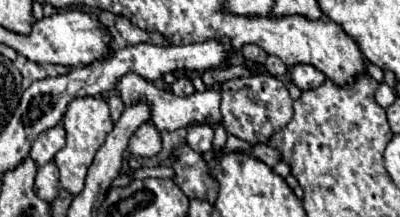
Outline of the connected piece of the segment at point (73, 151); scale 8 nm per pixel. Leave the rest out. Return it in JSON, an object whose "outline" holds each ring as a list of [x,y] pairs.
{"outline":[[[85,96],[85,98],[75,98],[63,118],[63,126],[67,132],[67,144],[55,154],[55,164],[59,168],[61,174],[61,188],[65,188],[67,192],[71,192],[73,196],[77,196],[83,190],[85,184],[85,176],[87,170],[95,158],[95,152],[103,146],[105,136],[111,132],[113,124],[111,124],[111,116],[109,116],[109,106],[103,98],[93,98],[93,96]]]}

